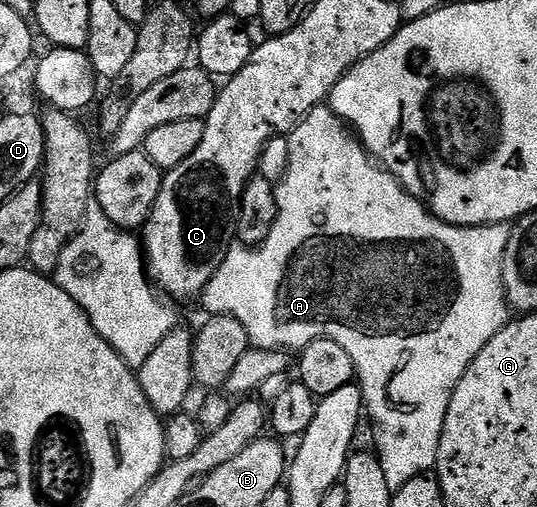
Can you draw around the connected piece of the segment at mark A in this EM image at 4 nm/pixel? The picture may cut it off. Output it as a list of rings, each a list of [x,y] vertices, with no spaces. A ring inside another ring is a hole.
[[[330,107],[314,108],[310,114],[287,136],[289,142],[289,170],[280,184],[275,185],[277,218],[269,238],[254,246],[235,246],[221,262],[217,274],[207,283],[201,294],[201,301],[208,313],[217,316],[232,316],[245,326],[247,339],[254,347],[265,350],[302,350],[314,340],[332,340],[345,349],[353,358],[357,383],[363,391],[366,415],[375,423],[375,440],[383,444],[381,459],[385,478],[392,482],[412,480],[428,475],[434,469],[439,453],[441,434],[445,426],[445,414],[449,410],[451,395],[461,382],[465,370],[481,354],[481,350],[498,332],[509,323],[509,305],[503,285],[503,259],[509,246],[511,228],[507,224],[482,224],[462,228],[438,220],[420,197],[410,196],[399,184],[396,176],[384,170],[363,147],[358,136]]]

